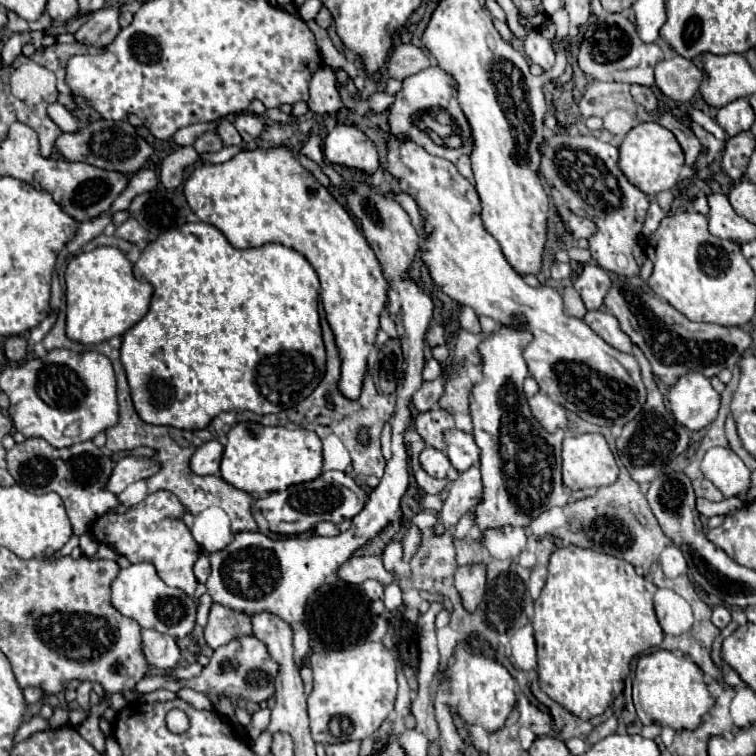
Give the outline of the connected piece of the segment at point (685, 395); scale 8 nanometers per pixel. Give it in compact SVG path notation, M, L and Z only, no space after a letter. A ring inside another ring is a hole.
M699 372L679 376L677 382L669 386L667 400L675 420L689 430L709 426L719 410L719 394L711 386L709 378Z

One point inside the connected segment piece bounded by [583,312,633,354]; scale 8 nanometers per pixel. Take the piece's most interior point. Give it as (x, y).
(604, 324)

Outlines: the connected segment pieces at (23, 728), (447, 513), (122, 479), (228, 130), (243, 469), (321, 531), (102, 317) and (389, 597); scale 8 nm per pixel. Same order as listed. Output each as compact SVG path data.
M33 716L33 718L25 720L25 722L19 726L19 730L17 730L17 734L15 734L15 742L23 742L23 740L29 738L31 734L35 734L35 732L39 732L39 730L47 730L47 728L49 728L49 722L47 722L45 718Z
M471 466L469 470L461 472L459 478L447 488L447 498L443 502L441 512L437 514L437 524L433 532L443 534L445 530L453 528L461 516L465 516L469 510L475 508L475 504L481 498L481 492L483 486L479 466Z
M133 456L121 458L113 466L113 472L111 472L111 476L105 484L105 490L113 492L113 494L119 494L129 484L133 484L137 480L145 480L145 478L153 476L157 470L159 470L159 464L149 460L149 458L133 458Z
M221 118L221 120L217 122L217 134L221 136L221 140L223 140L227 146L231 146L231 144L241 144L239 132L237 132L235 126L233 126L229 120L225 120L225 118Z
M239 422L227 434L227 444L221 460L221 476L231 486L243 492L265 496L285 490L287 486L315 480L321 474L321 438L305 428L289 430L285 426L267 428L257 422Z
M345 520L341 524L333 524L333 522L319 522L319 526L315 526L315 534L317 536L337 536L345 530L351 528L351 522Z
M99 246L73 256L65 268L66 334L85 346L123 336L151 304L153 286L133 276L133 264L115 246Z
M391 582L389 586L385 586L385 600L383 602L385 602L387 610L397 610L403 604L403 600L401 600L401 588L399 588L397 582Z

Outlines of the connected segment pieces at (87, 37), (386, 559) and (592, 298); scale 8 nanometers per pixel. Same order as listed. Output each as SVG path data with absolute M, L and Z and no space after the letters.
M109 6L89 14L89 20L75 32L75 38L89 46L109 46L117 36L117 18L121 12L121 6Z
M389 542L385 552L383 552L383 566L391 572L393 566L401 560L403 556L403 550L401 550L401 542Z
M589 262L583 266L573 286L583 298L587 310L597 310L603 304L603 294L607 292L607 286L611 286L611 278L601 266Z

